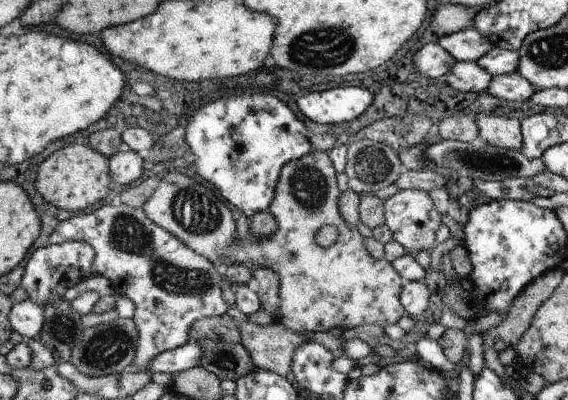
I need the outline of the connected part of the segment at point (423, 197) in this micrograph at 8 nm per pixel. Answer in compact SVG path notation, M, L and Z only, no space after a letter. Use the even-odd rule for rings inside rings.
M404 189L385 200L385 222L393 239L410 253L412 251L431 250L435 243L435 233L441 225L442 215L428 192L418 189Z

